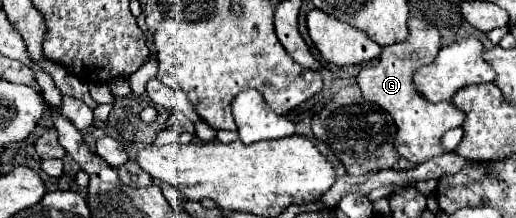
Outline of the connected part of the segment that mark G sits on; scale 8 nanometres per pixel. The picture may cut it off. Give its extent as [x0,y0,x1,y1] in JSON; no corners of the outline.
[358,19,466,163]

